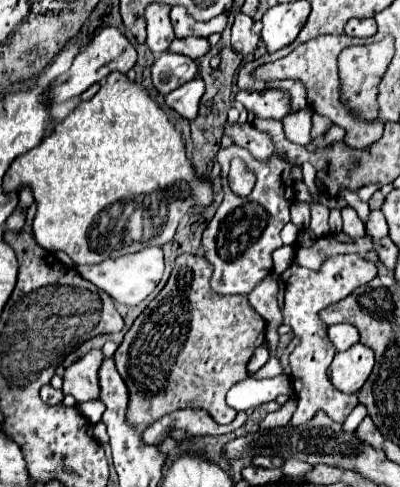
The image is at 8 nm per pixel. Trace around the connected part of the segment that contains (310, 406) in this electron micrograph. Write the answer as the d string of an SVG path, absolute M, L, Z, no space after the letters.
M347 254L329 258L320 273L314 273L310 269L300 267L296 261L280 275L280 311L284 315L284 323L288 323L294 333L300 337L300 345L290 355L290 367L292 367L292 385L298 401L298 409L292 417L292 425L304 425L314 417L318 409L324 409L328 415L334 417L334 421L344 423L344 419L350 415L350 411L358 405L356 395L344 395L340 393L328 379L328 367L336 355L336 349L332 341L328 339L326 325L320 321L320 311L330 307L332 303L348 297L354 289L360 285L366 285L376 277L378 269L374 263L362 259L360 255Z

